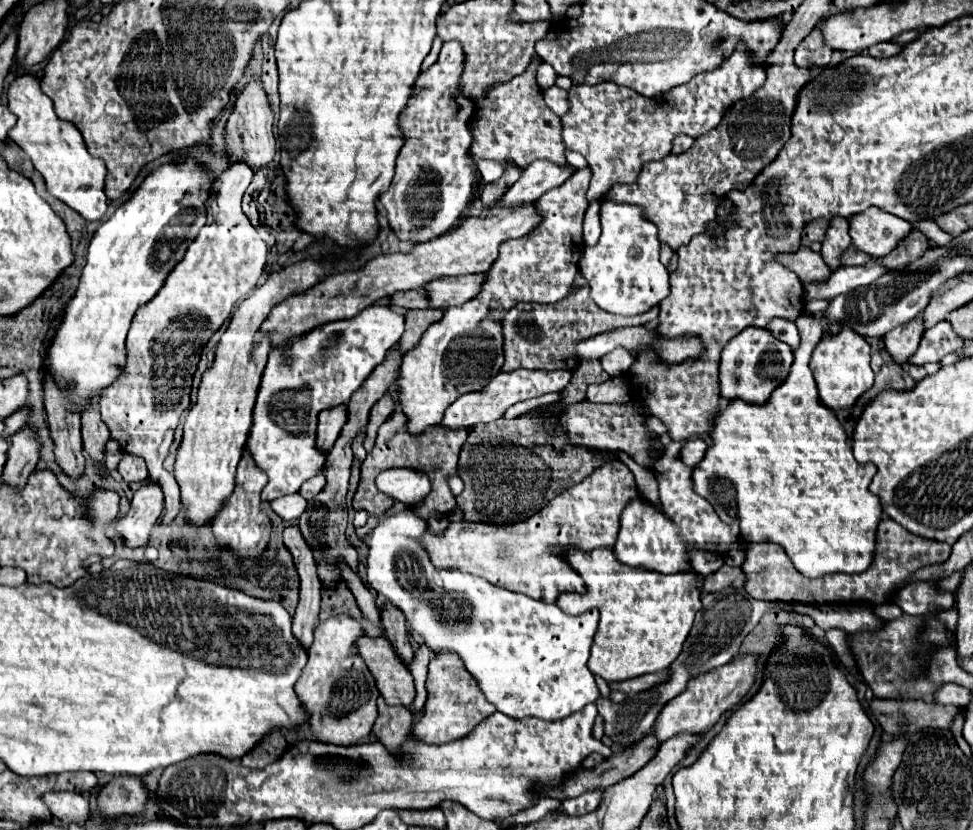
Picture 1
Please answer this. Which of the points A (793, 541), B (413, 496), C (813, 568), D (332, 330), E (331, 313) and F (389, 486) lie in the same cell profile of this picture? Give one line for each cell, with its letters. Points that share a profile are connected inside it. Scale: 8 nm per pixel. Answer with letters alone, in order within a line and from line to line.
A C
B F
D
E

